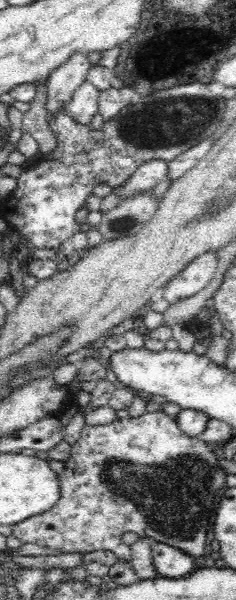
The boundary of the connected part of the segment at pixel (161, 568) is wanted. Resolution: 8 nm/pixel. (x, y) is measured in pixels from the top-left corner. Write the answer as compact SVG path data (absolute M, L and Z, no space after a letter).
M152 541L151 545L152 560L158 577L182 578L196 570L195 558L183 550L156 541Z

